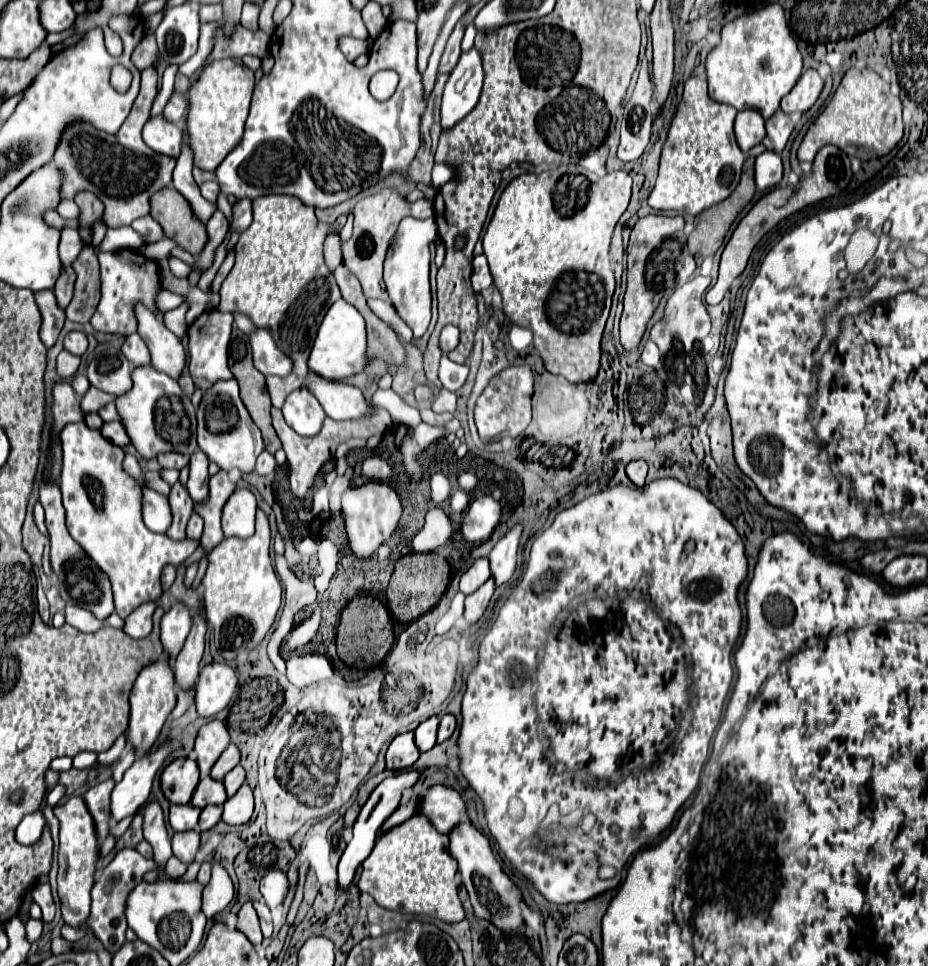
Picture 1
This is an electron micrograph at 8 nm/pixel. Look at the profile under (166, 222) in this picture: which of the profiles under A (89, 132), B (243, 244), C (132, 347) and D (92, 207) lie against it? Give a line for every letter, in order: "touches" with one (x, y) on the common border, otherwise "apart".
A: touches (153, 194)
B: apart
C: apart
D: apart

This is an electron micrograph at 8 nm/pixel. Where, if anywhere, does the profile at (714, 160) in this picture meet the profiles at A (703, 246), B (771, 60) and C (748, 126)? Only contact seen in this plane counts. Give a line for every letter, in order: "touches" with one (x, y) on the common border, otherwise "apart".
A: touches (728, 195)
B: touches (717, 100)
C: touches (738, 145)

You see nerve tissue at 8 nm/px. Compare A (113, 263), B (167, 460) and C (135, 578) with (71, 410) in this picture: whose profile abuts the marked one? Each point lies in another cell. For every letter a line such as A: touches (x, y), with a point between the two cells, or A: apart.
A: apart
B: apart
C: touches (68, 423)

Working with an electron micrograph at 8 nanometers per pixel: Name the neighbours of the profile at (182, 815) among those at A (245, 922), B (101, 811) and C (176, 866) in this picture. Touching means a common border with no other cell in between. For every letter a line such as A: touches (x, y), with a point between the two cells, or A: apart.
A: apart
B: apart
C: apart

